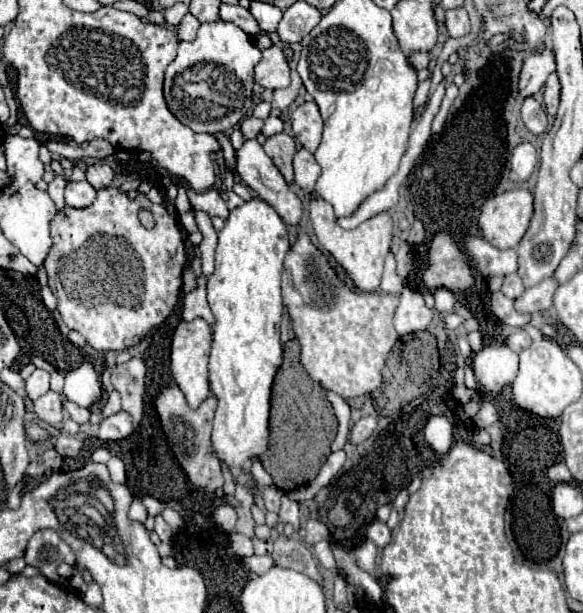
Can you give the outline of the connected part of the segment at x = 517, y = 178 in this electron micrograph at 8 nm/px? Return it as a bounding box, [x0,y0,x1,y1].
[512,143,538,183]

